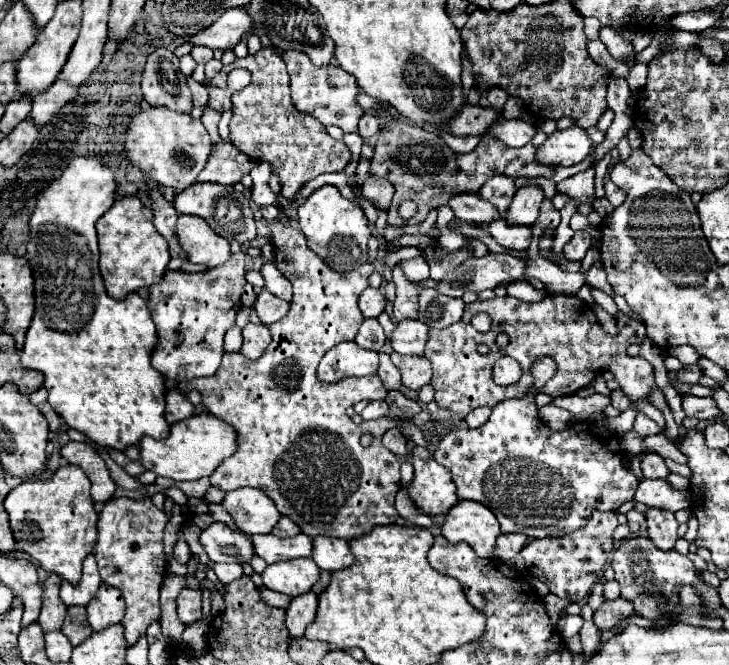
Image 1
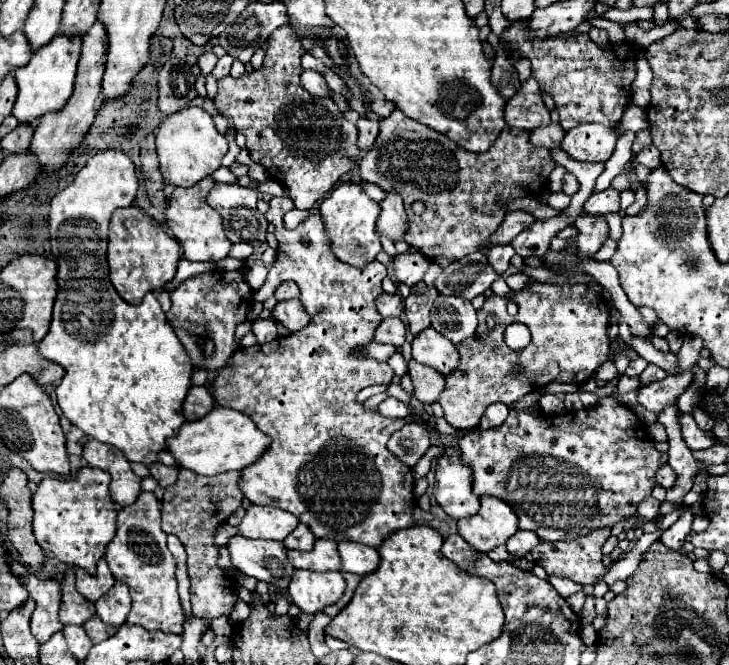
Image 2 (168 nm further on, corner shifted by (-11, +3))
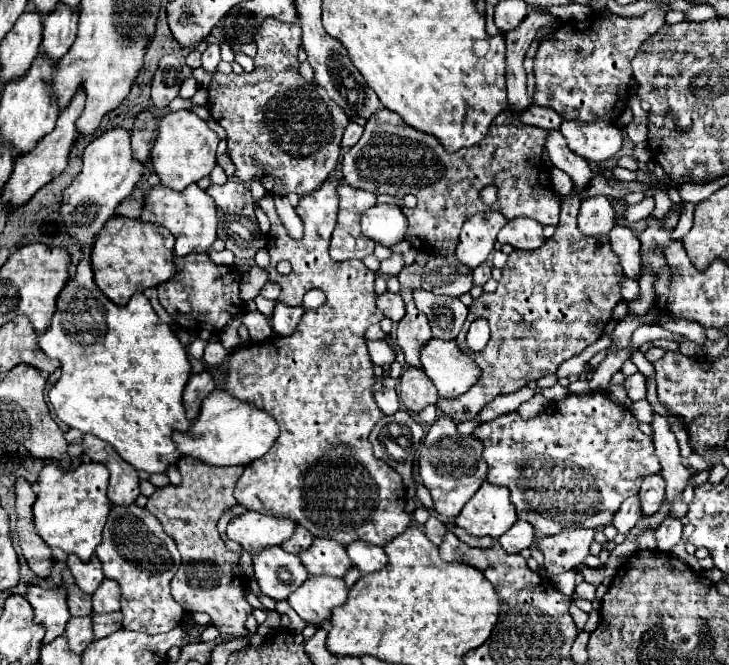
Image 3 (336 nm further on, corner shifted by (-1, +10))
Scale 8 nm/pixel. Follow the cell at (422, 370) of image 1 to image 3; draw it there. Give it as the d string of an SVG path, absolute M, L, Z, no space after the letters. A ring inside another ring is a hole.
M408 366L402 372L398 390L400 390L400 400L410 412L420 412L424 406L436 404L438 400L436 386L430 382L430 378L426 378L424 370L414 366Z

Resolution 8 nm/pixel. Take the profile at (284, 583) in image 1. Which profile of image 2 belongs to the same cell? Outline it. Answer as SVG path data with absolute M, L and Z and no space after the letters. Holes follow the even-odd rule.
M296 569L290 583L290 599L300 607L302 613L314 615L328 605L334 605L344 595L346 581L342 573L316 573Z

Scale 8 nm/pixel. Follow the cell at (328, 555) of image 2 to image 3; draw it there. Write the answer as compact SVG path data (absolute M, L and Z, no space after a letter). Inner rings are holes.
M314 538L312 546L302 550L298 556L310 574L330 574L342 578L346 570L352 568L344 546L328 538Z

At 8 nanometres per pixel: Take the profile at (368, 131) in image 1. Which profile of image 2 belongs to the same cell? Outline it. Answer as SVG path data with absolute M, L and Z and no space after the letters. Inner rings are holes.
M370 119L358 121L358 147L360 149L370 149L376 141L376 135L378 135L378 121L370 121Z

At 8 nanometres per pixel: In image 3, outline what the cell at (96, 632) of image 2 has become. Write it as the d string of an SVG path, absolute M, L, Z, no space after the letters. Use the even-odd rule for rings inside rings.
M92 614L92 626L94 626L94 638L106 638L108 634L122 628L122 614Z

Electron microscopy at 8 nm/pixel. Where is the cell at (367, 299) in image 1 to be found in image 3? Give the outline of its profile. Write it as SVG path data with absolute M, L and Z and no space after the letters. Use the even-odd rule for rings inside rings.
M384 292L384 294L380 294L380 296L376 298L376 304L378 304L380 312L382 312L386 318L394 320L394 322L398 322L398 320L404 316L404 302L402 302L400 294Z

